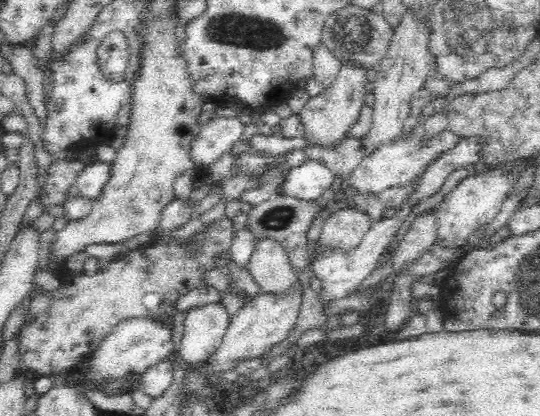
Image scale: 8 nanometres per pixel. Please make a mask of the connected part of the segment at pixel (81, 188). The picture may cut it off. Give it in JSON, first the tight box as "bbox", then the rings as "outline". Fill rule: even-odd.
{"bbox":[62,162,109,205],"outline":[[[96,162],[84,166],[73,186],[69,187],[62,205],[67,205],[73,199],[95,200],[101,195],[107,179],[109,179],[109,163]]]}

